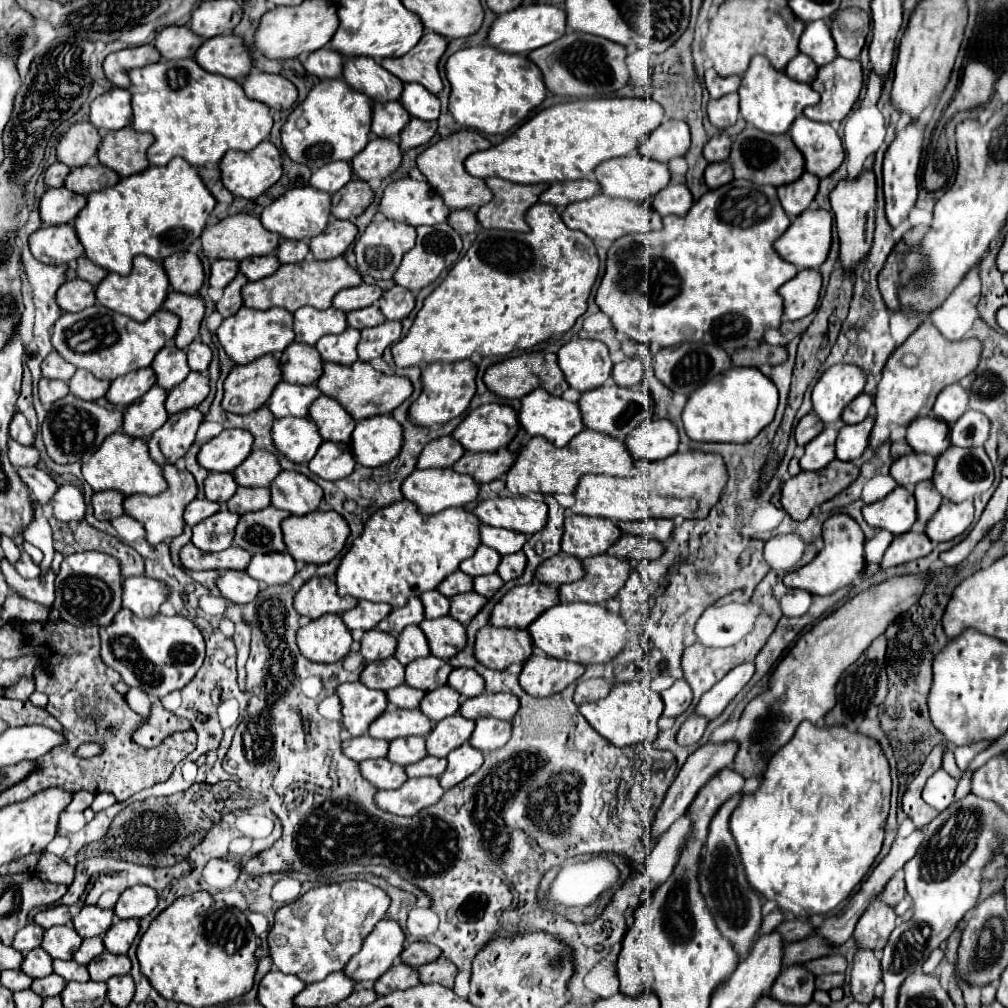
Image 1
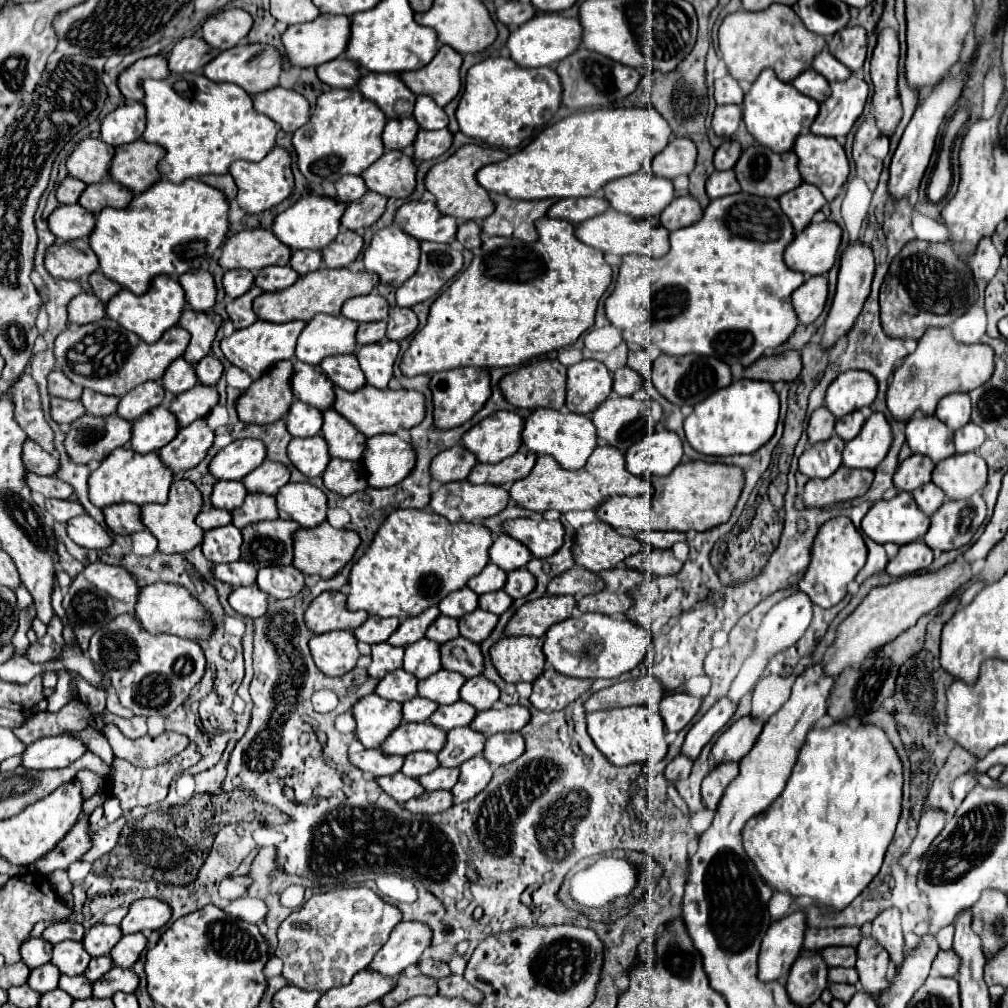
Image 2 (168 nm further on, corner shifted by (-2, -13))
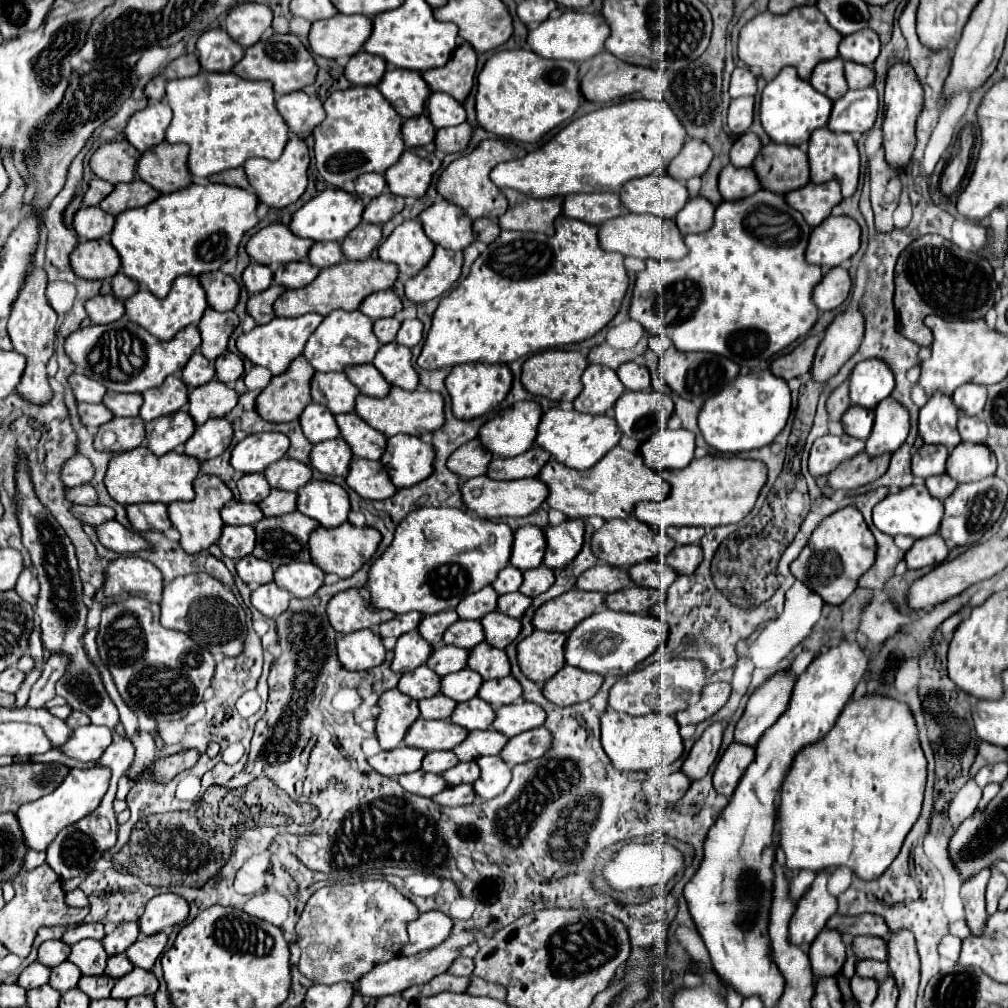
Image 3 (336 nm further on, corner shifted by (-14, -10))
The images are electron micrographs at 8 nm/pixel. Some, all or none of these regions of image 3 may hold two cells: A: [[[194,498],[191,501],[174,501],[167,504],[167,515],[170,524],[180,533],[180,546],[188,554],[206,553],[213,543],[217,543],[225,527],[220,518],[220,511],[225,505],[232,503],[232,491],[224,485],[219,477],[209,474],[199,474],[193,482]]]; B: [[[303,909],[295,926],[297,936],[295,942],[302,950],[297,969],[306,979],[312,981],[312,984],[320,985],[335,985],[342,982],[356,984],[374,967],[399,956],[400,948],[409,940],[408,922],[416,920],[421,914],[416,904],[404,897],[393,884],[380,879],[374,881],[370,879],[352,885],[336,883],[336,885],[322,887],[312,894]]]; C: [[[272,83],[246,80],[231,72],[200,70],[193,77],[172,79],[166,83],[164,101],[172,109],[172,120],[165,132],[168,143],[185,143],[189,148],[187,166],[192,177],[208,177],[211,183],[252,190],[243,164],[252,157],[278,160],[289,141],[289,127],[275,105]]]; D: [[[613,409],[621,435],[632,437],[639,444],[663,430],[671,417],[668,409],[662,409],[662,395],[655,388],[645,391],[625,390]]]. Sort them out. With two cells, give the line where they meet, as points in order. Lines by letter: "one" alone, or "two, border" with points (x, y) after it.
A: one
B: one
C: two, border (242, 166), (226, 168), (208, 177)
D: one

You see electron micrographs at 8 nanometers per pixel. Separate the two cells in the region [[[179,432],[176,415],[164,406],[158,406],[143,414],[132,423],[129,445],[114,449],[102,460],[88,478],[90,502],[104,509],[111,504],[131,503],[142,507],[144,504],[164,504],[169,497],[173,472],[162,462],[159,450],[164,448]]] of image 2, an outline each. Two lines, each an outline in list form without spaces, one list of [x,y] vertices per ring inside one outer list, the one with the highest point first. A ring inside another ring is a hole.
[[[158,406],[132,423],[129,445],[138,454],[159,453],[179,432],[176,415],[164,406]]]
[[[130,445],[114,449],[102,460],[88,478],[90,502],[104,509],[111,504],[131,503],[142,507],[144,504],[164,504],[169,497],[173,472],[162,462],[159,453],[138,454]]]

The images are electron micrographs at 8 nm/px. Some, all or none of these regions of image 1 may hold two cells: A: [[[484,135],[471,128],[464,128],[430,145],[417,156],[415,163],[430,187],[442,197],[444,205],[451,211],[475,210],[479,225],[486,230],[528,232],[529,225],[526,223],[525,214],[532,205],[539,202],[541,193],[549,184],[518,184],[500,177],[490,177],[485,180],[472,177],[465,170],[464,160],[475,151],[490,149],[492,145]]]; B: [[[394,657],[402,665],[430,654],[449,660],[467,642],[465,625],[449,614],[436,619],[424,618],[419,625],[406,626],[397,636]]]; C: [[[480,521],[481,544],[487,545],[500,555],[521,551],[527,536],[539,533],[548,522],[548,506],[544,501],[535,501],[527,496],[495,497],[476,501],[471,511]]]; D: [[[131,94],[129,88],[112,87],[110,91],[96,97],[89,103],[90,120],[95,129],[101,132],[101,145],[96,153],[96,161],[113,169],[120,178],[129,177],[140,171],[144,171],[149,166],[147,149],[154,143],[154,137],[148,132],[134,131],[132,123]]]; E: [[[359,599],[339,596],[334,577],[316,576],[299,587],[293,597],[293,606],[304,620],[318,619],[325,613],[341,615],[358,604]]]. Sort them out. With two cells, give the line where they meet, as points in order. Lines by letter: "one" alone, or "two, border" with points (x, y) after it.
A: two, border (485, 180), (485, 184), (492, 193), (492, 196), (488, 202), (475, 210)
B: two, border (419, 625), (426, 639), (431, 653)
C: two, border (481, 524), (509, 528), (527, 535)
D: two, border (130, 126), (109, 130), (102, 135)
E: one

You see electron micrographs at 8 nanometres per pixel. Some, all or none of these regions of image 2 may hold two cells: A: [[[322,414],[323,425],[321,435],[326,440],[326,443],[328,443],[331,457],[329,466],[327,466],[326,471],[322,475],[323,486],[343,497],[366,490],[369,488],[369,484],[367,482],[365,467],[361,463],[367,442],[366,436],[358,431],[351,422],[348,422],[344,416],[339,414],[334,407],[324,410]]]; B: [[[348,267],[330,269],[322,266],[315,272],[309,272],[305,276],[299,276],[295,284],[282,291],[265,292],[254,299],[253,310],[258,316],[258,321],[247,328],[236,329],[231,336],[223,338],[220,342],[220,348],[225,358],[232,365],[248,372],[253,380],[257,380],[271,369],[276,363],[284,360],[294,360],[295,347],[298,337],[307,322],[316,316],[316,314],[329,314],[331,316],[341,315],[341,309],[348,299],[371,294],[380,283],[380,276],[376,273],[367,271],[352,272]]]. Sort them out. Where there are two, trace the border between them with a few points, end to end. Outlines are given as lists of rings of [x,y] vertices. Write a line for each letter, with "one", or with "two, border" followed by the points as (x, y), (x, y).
A: two, border (331, 458), (339, 457), (341, 459), (360, 461)
B: two, border (259, 319), (274, 322), (302, 319), (306, 323)

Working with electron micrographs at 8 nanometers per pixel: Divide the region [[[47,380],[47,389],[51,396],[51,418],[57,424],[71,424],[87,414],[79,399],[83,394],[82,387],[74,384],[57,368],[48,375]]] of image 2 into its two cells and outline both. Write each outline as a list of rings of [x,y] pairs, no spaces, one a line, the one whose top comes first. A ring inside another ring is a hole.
[[[55,368],[47,377],[47,389],[51,397],[64,398],[65,400],[79,400],[83,388],[74,384],[67,376]]]
[[[51,397],[51,418],[57,424],[71,424],[86,414],[85,406],[80,402],[80,399],[65,400],[64,398]]]

